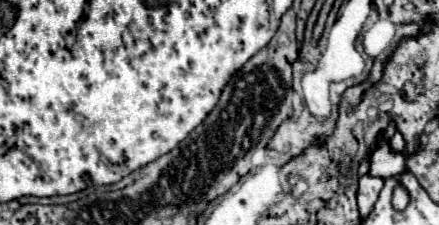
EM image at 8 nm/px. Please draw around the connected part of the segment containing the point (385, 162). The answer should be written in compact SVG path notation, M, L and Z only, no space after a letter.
M384 131L378 133L370 155L368 155L370 162L369 174L372 176L379 176L382 179L394 177L394 175L402 175L406 169L406 161L404 161L404 153L392 151L390 141L384 137Z

